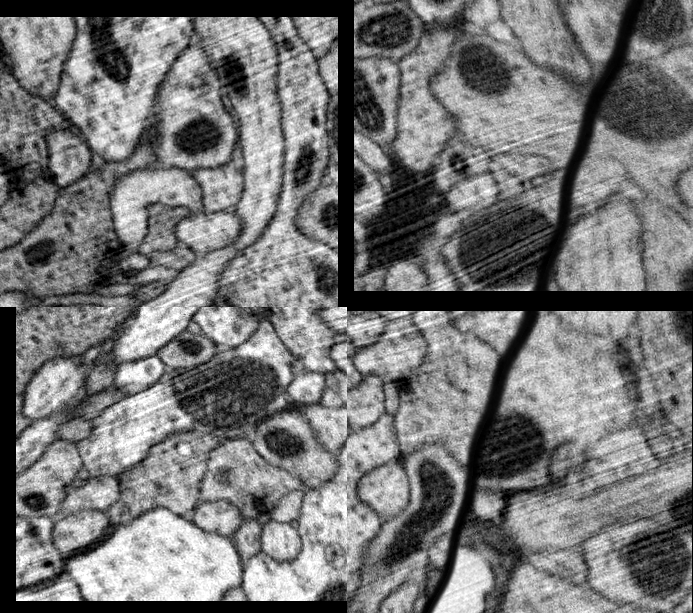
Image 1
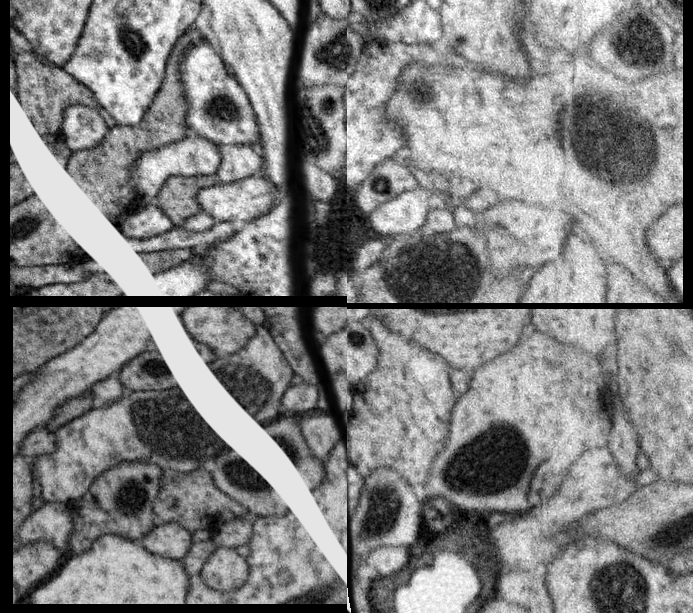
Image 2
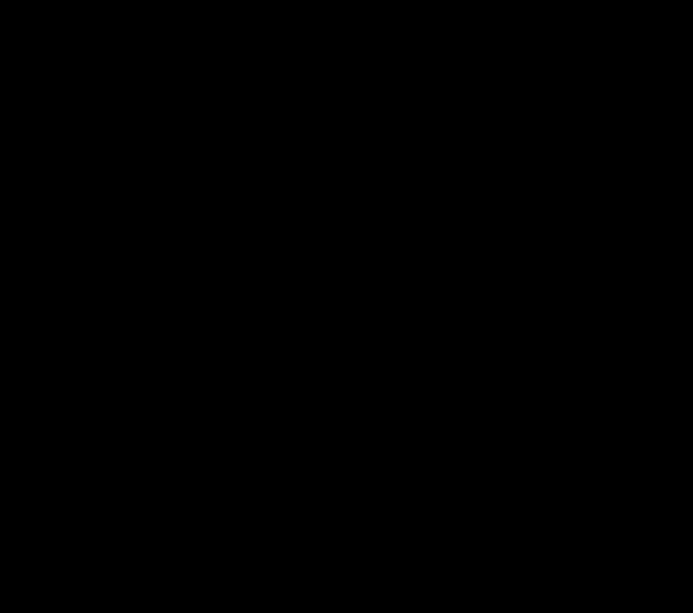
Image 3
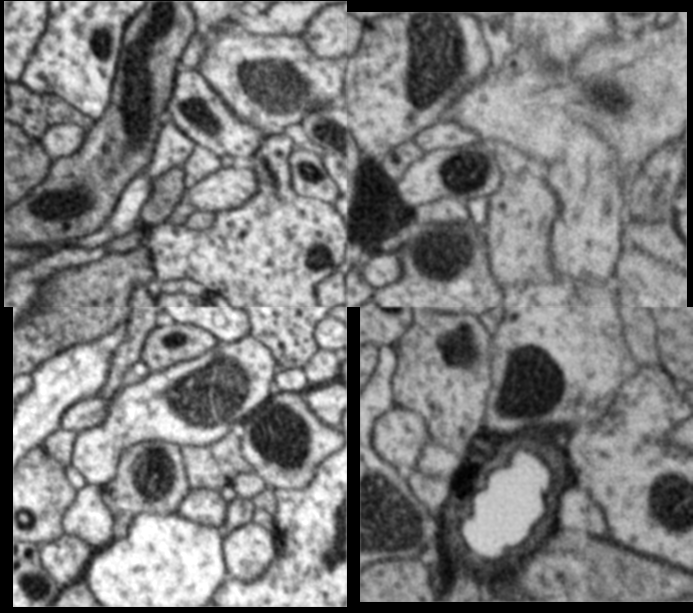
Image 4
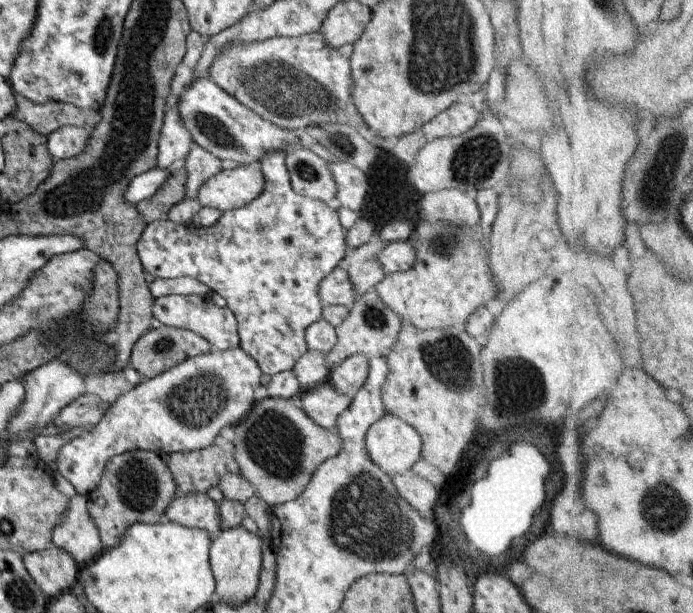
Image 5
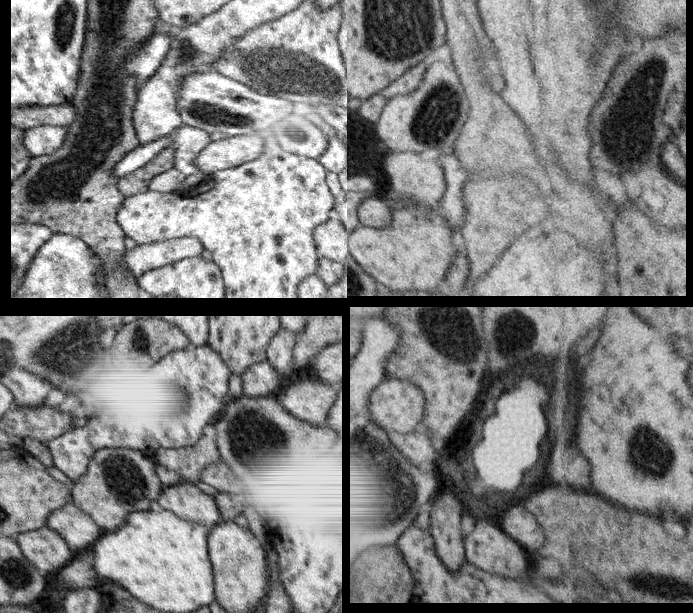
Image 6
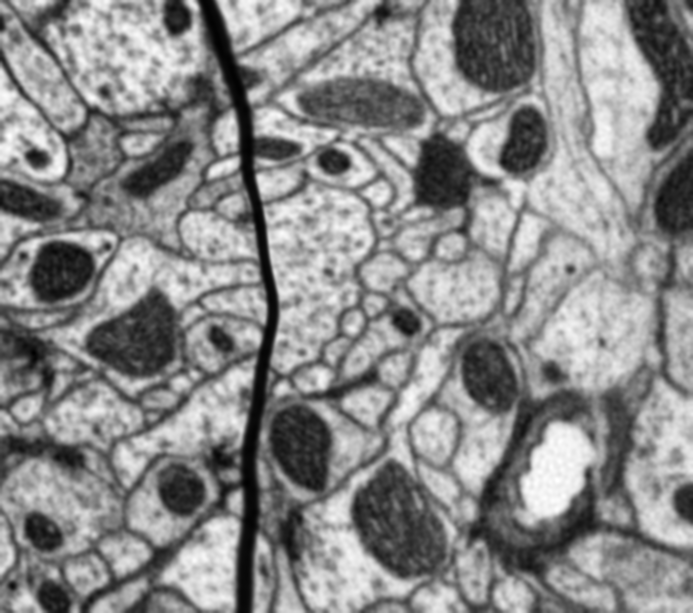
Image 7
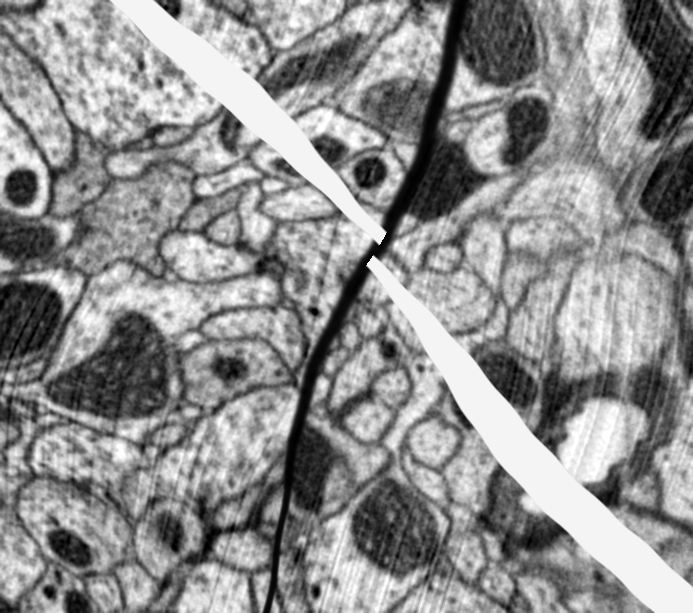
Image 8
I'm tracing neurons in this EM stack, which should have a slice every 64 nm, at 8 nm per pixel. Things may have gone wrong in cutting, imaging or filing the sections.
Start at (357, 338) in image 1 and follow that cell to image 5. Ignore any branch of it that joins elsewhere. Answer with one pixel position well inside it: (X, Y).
(361, 264)

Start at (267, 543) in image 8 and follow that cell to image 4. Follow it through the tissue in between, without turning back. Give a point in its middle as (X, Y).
(204, 507)

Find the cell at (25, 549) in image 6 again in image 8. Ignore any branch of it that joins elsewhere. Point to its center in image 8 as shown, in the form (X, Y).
(107, 594)

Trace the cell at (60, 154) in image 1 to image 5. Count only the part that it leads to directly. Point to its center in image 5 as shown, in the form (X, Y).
(67, 142)

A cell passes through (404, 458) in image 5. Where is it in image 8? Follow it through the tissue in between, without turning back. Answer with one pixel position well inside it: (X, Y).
(432, 442)

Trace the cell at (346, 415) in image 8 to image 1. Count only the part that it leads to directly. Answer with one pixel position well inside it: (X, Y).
(332, 426)

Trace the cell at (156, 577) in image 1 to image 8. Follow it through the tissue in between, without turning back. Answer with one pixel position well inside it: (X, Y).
(216, 611)

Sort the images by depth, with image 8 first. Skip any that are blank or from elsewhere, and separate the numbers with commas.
8, 7, 6, 5, 4, 2, 1

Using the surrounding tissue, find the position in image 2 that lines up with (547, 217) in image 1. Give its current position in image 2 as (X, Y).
(476, 250)

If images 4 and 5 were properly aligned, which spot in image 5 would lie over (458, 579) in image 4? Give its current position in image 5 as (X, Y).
(445, 590)

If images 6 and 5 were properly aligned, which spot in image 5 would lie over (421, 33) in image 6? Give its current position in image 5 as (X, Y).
(469, 70)

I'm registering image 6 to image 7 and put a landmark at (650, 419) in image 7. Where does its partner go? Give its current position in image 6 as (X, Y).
(610, 359)

